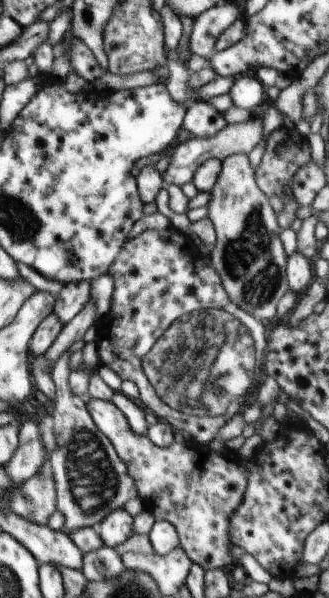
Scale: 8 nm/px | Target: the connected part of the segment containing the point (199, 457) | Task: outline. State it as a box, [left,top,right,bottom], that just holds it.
[86,397,249,571]

